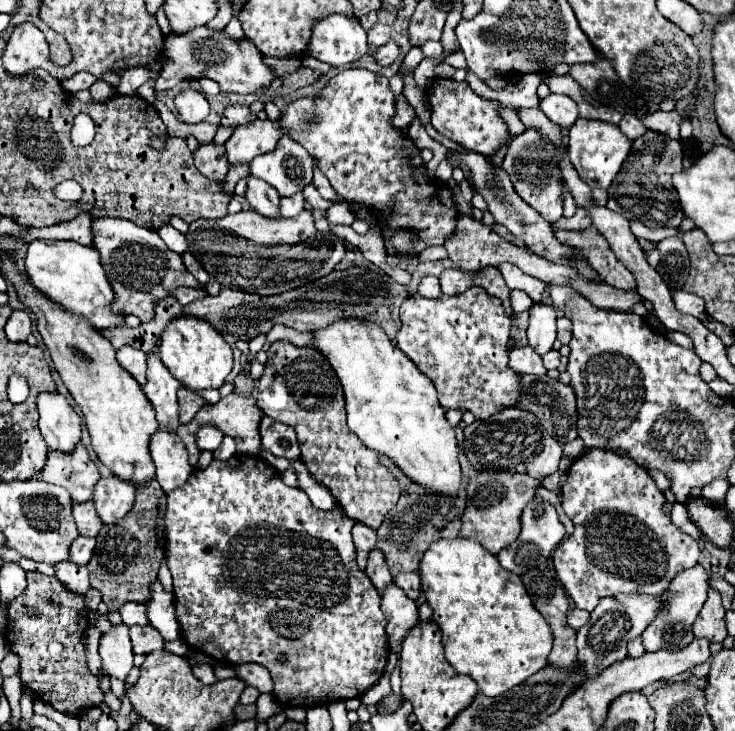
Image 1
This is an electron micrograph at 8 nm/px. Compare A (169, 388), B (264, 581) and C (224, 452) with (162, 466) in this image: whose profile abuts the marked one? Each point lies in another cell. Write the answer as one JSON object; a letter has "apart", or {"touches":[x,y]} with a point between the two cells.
{"A":{"touches":[168,430]},"B":{"touches":[184,484]},"C":"apart"}

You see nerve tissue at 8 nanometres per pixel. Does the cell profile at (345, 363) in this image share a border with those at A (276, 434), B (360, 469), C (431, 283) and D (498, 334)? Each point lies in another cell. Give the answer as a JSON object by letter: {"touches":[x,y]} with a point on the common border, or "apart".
{"A":"apart","B":{"touches":[344,400]},"C":"apart","D":{"touches":[422,373]}}

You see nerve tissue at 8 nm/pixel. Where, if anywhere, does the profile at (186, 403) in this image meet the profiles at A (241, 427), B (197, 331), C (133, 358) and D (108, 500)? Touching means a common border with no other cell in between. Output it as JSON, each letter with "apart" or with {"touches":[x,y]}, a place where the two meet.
{"A":{"touches":[195,415]},"B":{"touches":[189,388]},"C":"apart","D":"apart"}

